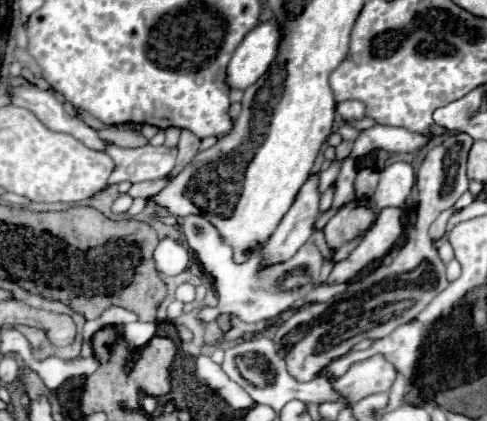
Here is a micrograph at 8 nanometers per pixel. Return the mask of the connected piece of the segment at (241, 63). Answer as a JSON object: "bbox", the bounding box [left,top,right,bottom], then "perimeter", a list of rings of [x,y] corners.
{"bbox":[226,21,278,91],"perimeter":[[[272,21],[260,23],[234,51],[226,69],[226,85],[242,91],[254,85],[274,61],[274,51],[278,51],[278,31],[274,31]]]}

